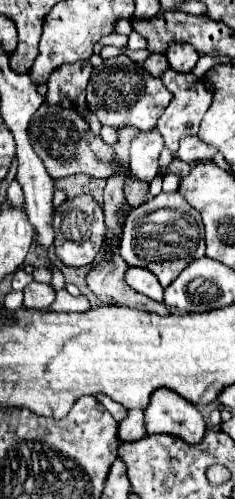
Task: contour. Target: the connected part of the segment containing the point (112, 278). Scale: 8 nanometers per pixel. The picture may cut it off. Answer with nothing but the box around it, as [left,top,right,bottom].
[88,252,172,314]

